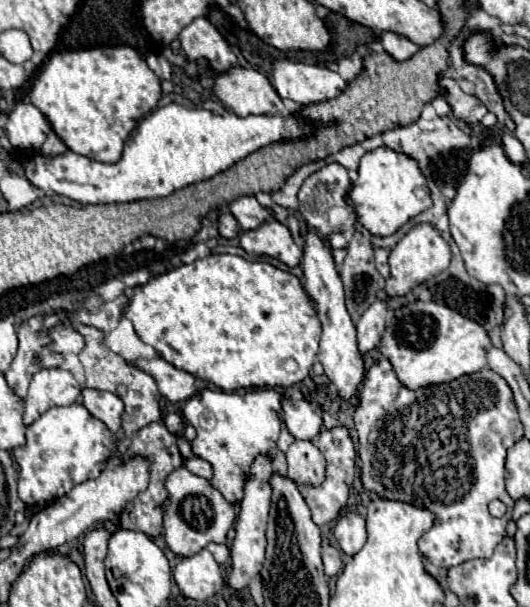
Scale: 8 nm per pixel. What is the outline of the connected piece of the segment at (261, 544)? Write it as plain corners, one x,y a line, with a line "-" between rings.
260,455
254,459
250,465
250,479
246,481
244,487
244,499
240,501
240,513
238,521
234,525
236,537
230,547
230,573
228,573
228,587
234,591
242,591
250,585
250,581
260,573
262,563
264,563
264,553
266,553
266,521
268,521
268,509
270,509
270,475
274,473
270,461
266,455

